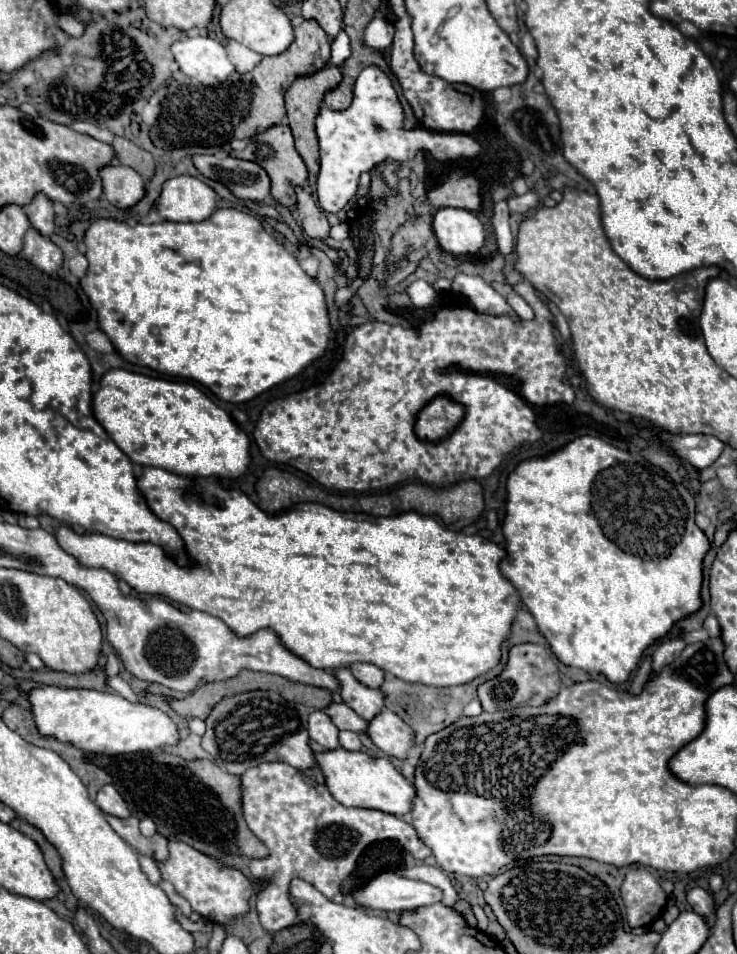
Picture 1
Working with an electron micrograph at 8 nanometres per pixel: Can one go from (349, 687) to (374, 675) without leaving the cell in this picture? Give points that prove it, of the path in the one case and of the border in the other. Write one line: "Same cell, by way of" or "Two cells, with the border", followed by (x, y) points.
Two cells, with the border (350, 668), (352, 675), (358, 681), (360, 681), (362, 685), (367, 685), (368, 687), (370, 687), (370, 689), (379, 689)

